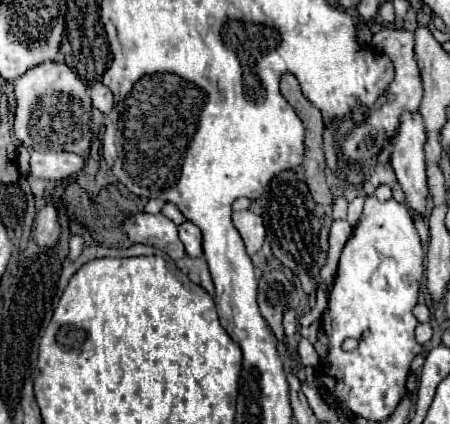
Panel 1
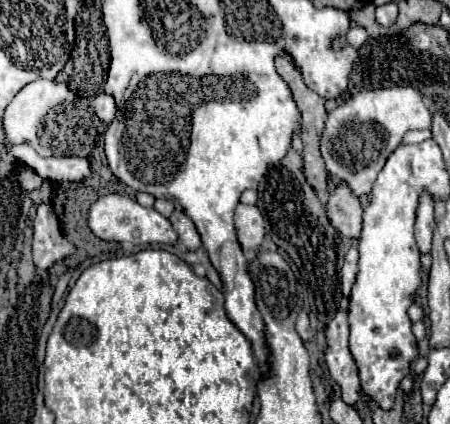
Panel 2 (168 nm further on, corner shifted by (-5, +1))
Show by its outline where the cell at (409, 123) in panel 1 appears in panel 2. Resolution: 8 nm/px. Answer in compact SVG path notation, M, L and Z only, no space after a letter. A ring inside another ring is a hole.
M422 191L420 205L416 209L416 223L414 223L414 235L420 251L430 251L432 243L432 229L434 229L434 199L430 193Z

